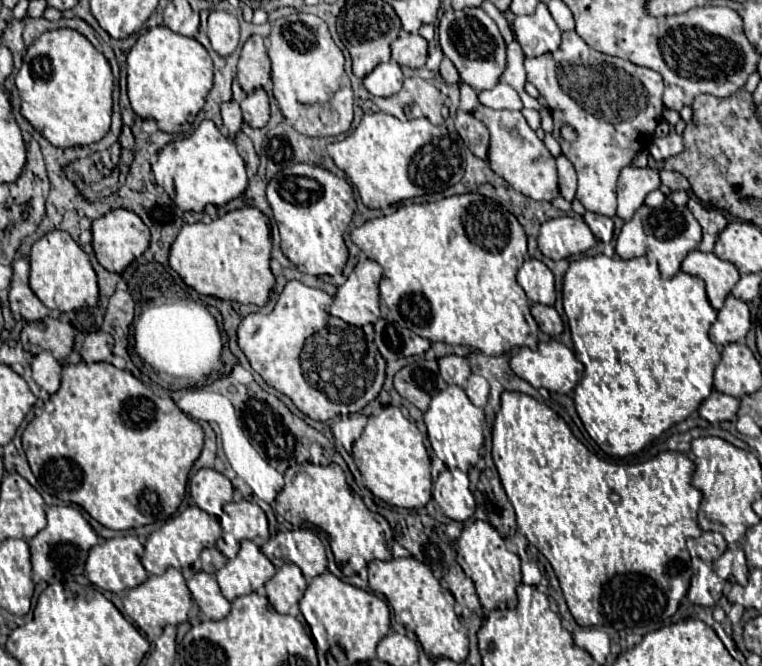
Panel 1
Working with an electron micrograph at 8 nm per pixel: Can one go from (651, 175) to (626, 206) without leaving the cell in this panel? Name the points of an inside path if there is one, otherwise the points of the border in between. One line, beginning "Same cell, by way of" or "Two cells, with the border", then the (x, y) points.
Same cell, by way of (654, 182)

